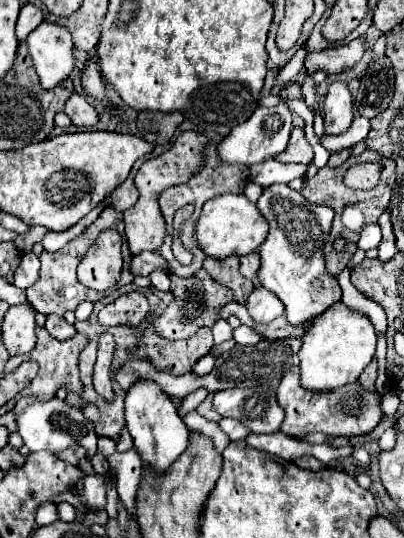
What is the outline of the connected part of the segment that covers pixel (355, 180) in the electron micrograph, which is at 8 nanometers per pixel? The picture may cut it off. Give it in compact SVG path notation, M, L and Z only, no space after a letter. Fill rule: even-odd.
M360 163L354 165L352 171L344 176L344 183L352 189L372 189L380 178L380 165L374 163Z

